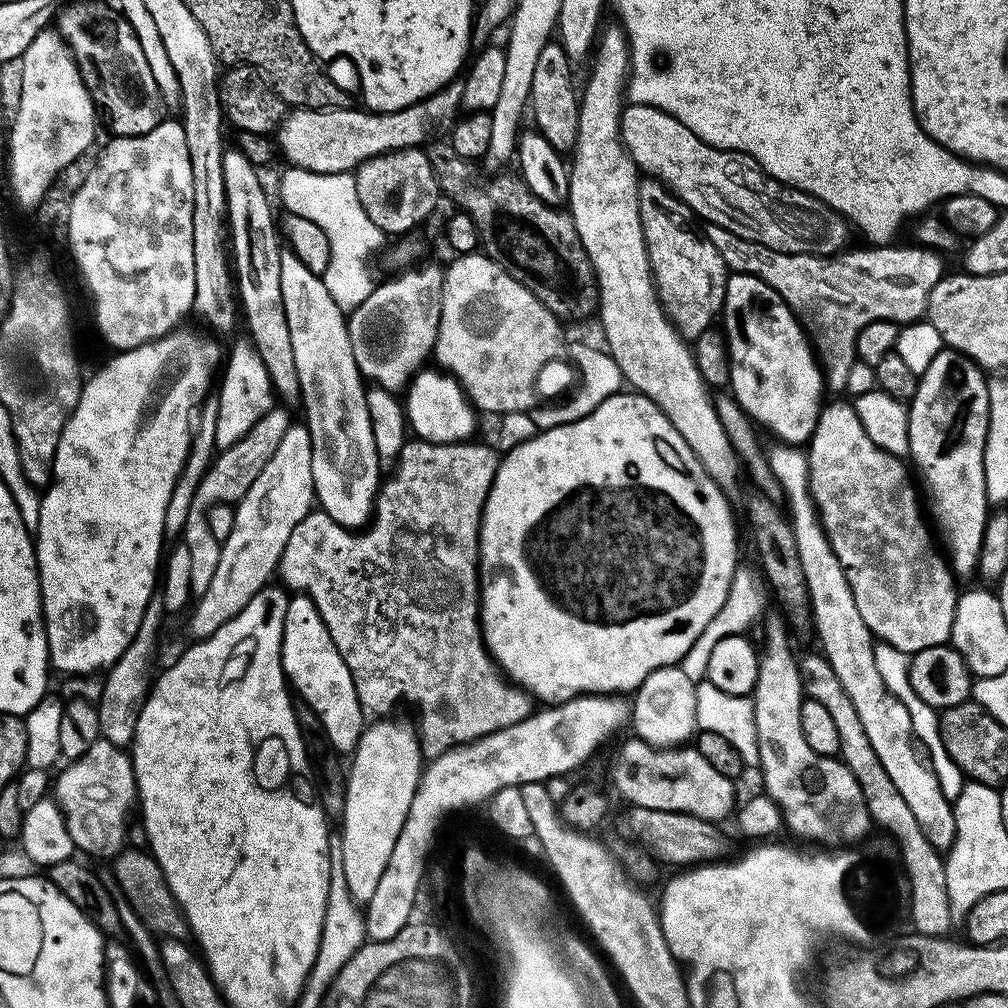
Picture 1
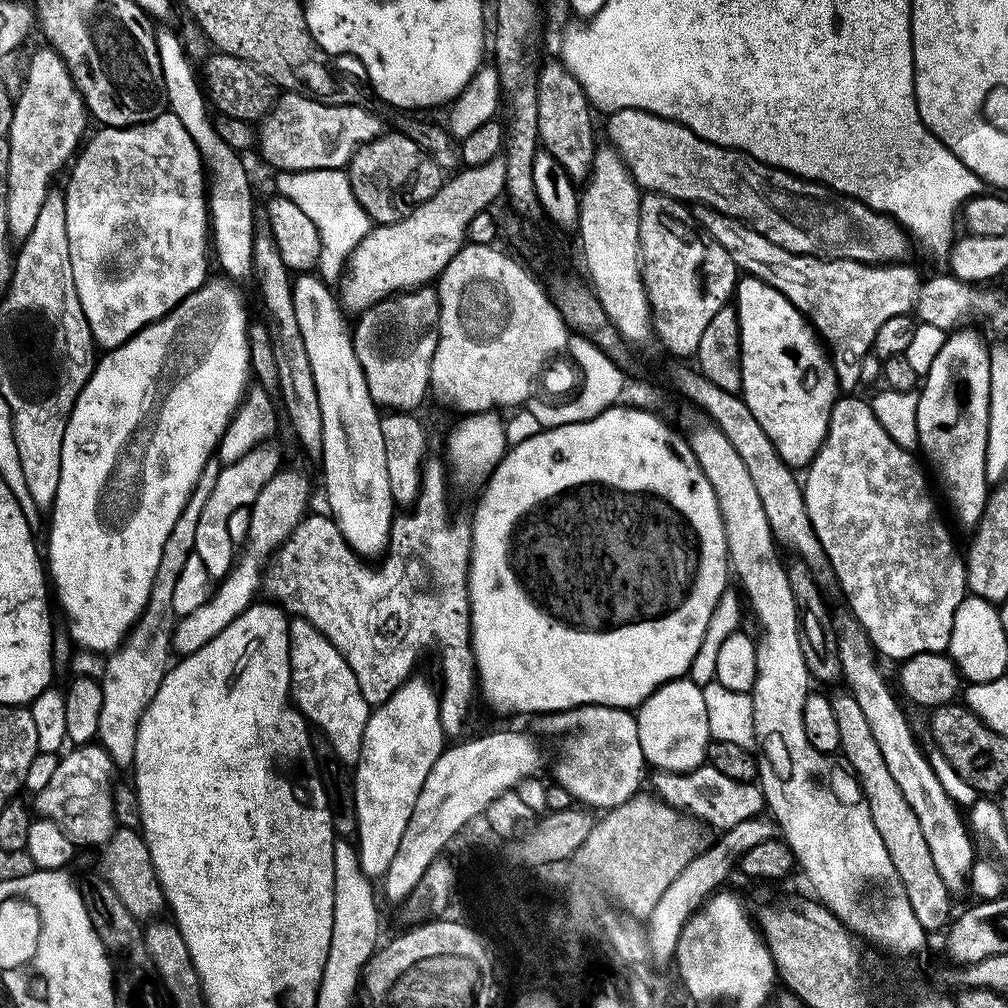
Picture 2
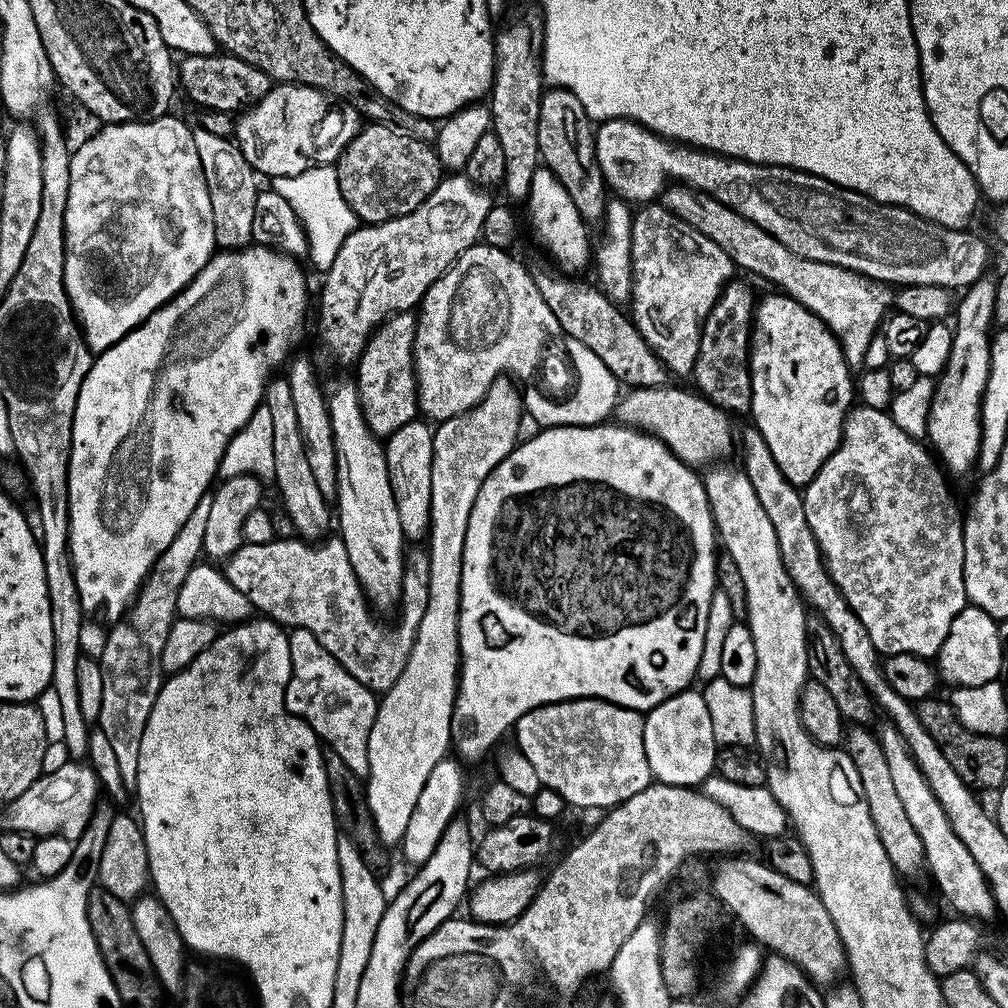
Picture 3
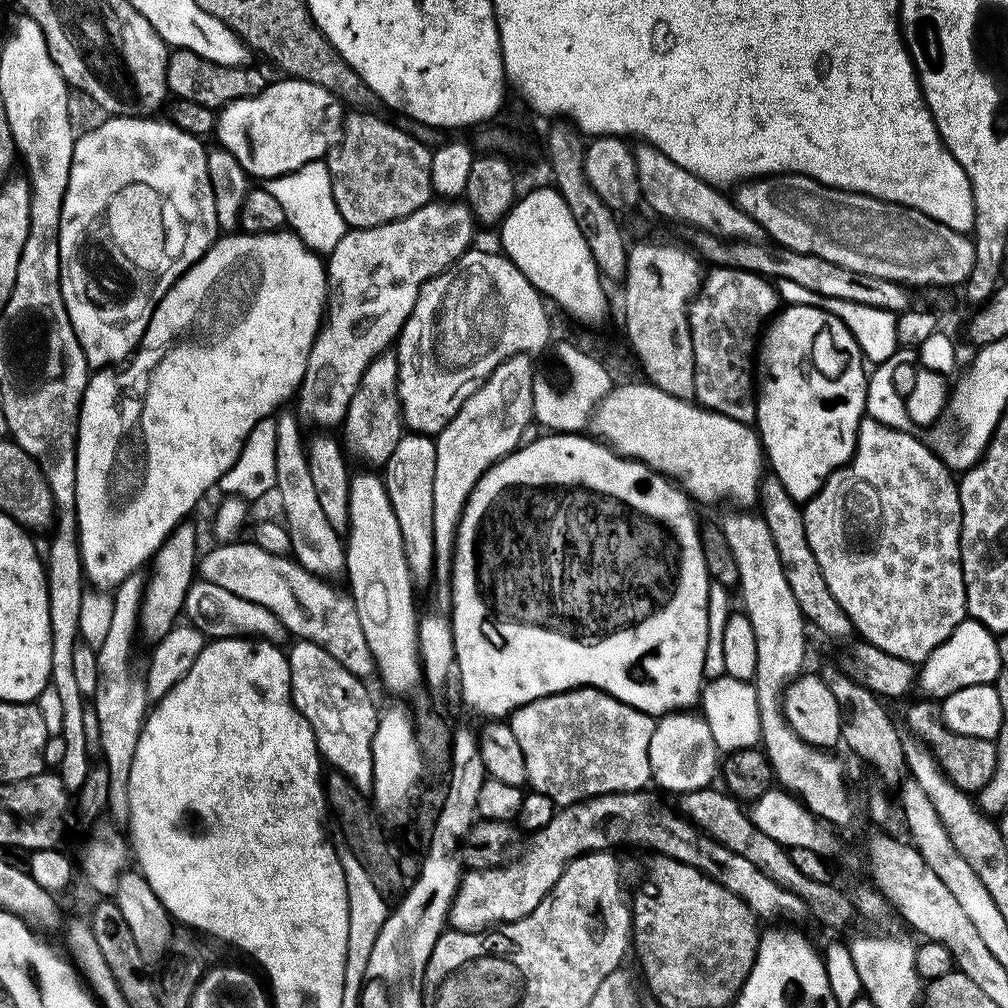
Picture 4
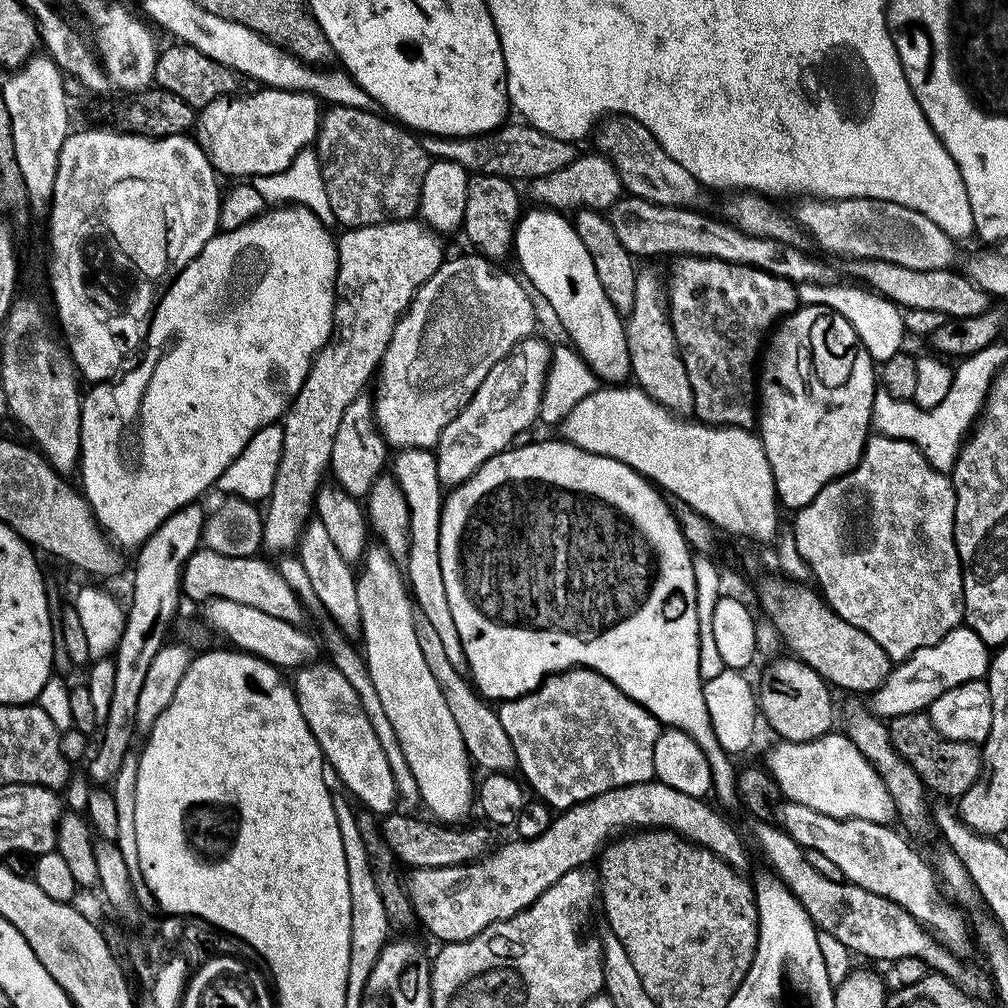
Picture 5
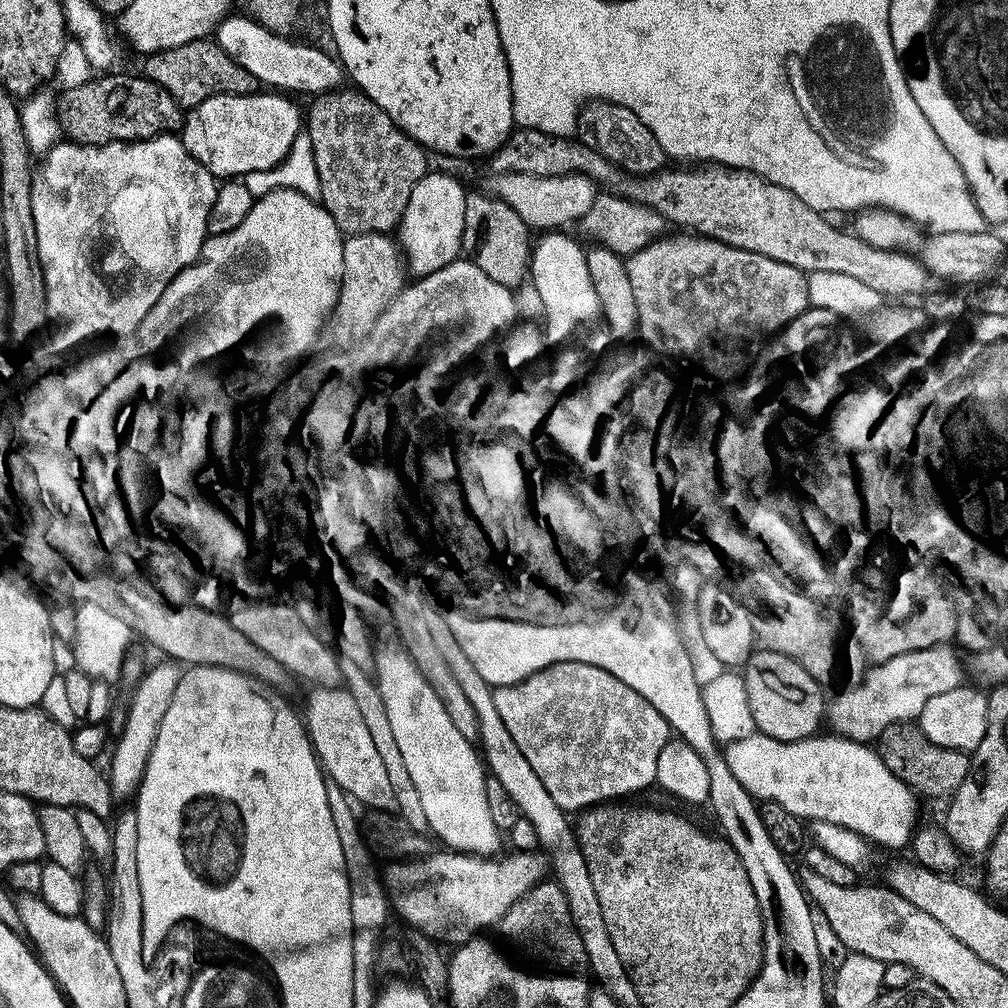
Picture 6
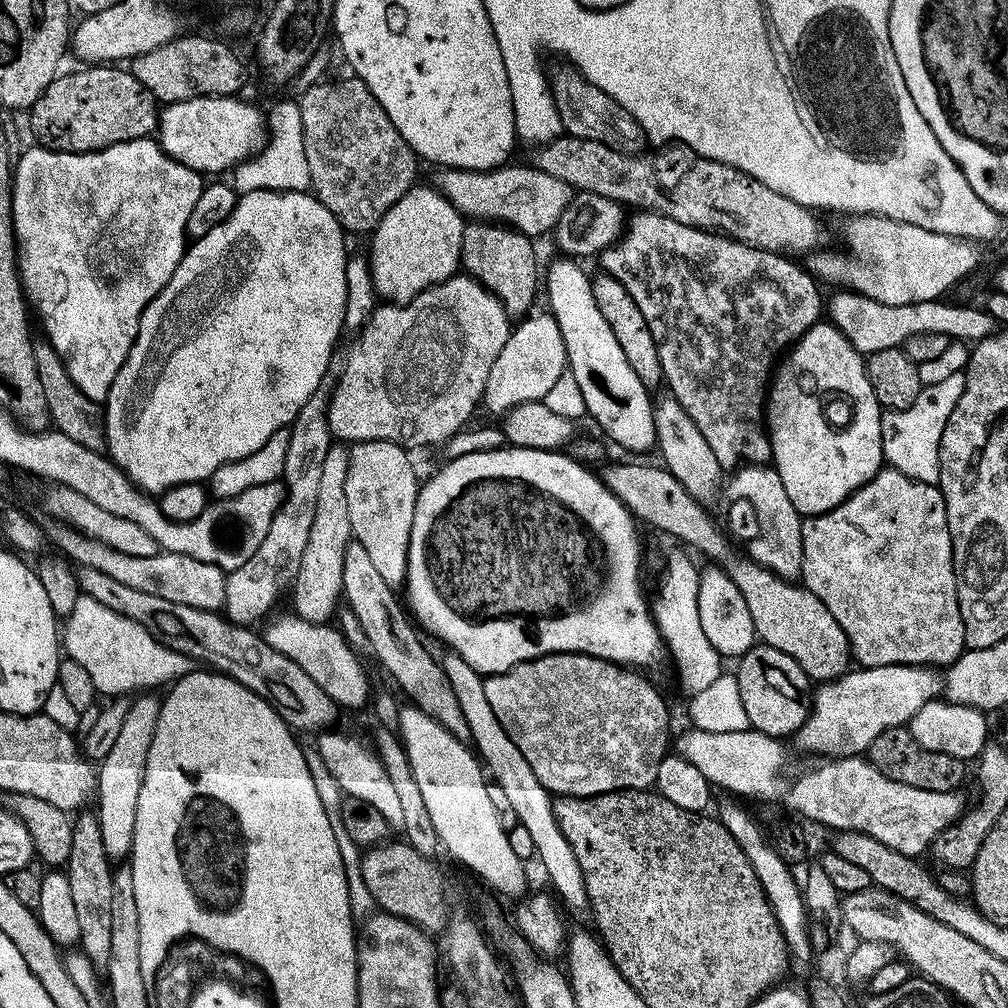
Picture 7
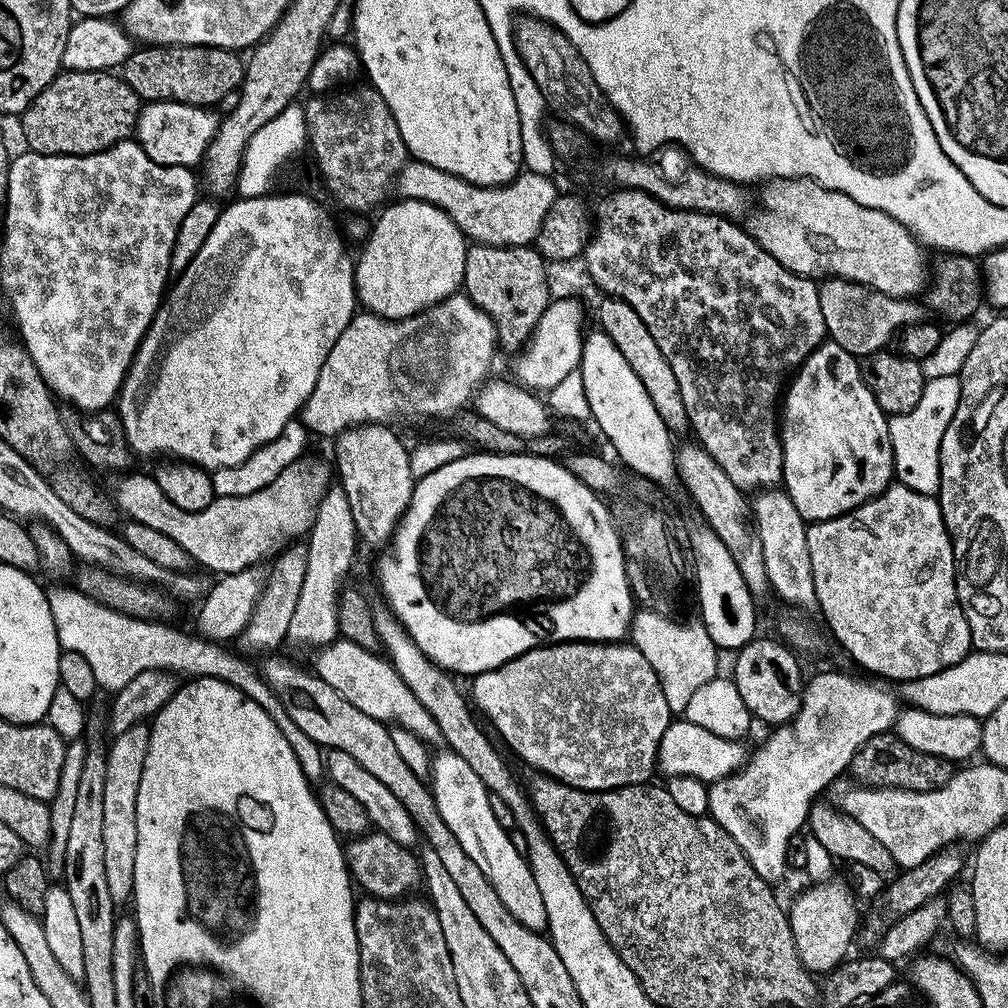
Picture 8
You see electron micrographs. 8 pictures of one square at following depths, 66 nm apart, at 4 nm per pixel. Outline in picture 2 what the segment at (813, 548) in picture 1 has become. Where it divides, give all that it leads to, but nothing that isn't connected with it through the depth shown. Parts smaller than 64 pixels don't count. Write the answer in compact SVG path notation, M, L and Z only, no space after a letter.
M849 622L838 632L840 641L840 670L847 691L852 693L858 706L862 706L862 714L866 714L866 722L870 722L870 734L878 742L878 750L882 750L882 758L886 758L886 767L898 782L898 790L902 790L902 798L910 802L910 810L914 810L918 822L922 826L922 834L930 845L930 854L934 854L934 866L942 882L946 882L948 891L959 894L970 880L974 863L972 856L972 840L969 825L960 817L961 809L953 802L948 791L942 786L934 764L924 757L920 749L917 733L912 730L910 716L900 709L894 693L888 689L880 668L876 665L872 644L863 628L855 622Z

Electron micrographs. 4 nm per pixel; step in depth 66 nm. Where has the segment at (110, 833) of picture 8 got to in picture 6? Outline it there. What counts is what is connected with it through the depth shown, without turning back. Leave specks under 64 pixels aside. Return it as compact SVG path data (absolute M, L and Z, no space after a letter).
M164 662L154 668L149 667L139 677L140 685L128 704L128 713L124 716L124 725L120 728L120 737L111 745L112 761L106 767L106 779L113 797L131 797L140 787L140 779L150 758L150 750L154 750L154 738L158 738L158 726L162 726L162 718L166 718L166 706L170 706L170 698L174 698L174 690L178 690L182 672L175 663Z

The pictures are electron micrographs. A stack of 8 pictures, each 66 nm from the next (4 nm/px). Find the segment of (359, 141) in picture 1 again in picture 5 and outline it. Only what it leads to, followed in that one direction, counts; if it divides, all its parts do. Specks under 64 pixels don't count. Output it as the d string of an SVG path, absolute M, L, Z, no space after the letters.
M261 87L253 96L221 96L199 109L194 139L207 154L213 169L232 178L255 178L278 174L294 162L300 152L311 149L320 133L321 101L308 92L284 92Z

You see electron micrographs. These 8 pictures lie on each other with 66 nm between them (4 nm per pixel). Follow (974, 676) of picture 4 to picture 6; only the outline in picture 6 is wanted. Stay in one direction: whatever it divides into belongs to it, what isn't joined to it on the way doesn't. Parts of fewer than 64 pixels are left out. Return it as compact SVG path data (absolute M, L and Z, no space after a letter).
M941 646L921 652L907 652L898 658L890 658L884 664L876 664L865 674L861 684L852 684L849 688L842 689L833 700L831 697L827 701L826 724L832 727L829 729L846 740L872 742L882 734L882 730L886 730L886 726L915 721L922 714L922 706L926 706L930 698L938 698L938 694L961 687L960 660L950 649L951 647Z

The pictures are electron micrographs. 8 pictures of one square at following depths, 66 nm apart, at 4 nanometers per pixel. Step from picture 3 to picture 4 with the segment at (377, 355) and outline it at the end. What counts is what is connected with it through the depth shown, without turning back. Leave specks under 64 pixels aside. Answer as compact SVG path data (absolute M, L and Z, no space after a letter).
M391 351L382 353L366 366L354 398L350 398L348 409L342 425L342 440L349 449L357 448L372 466L382 466L394 454L400 437L405 435L406 428L398 419L398 401L396 399L396 357Z

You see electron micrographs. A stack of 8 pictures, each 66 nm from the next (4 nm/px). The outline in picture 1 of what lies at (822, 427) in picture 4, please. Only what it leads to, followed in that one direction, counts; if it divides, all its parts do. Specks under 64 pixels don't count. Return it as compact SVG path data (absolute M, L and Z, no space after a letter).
M732 272L726 282L723 320L722 331L728 341L728 361L730 362L728 384L731 395L736 397L742 410L753 422L774 432L777 441L793 446L807 445L812 439L820 417L822 401L825 399L823 396L826 396L826 385L813 345L805 329L801 328L800 321L792 313L787 299L779 296L776 289L762 278L744 272Z

